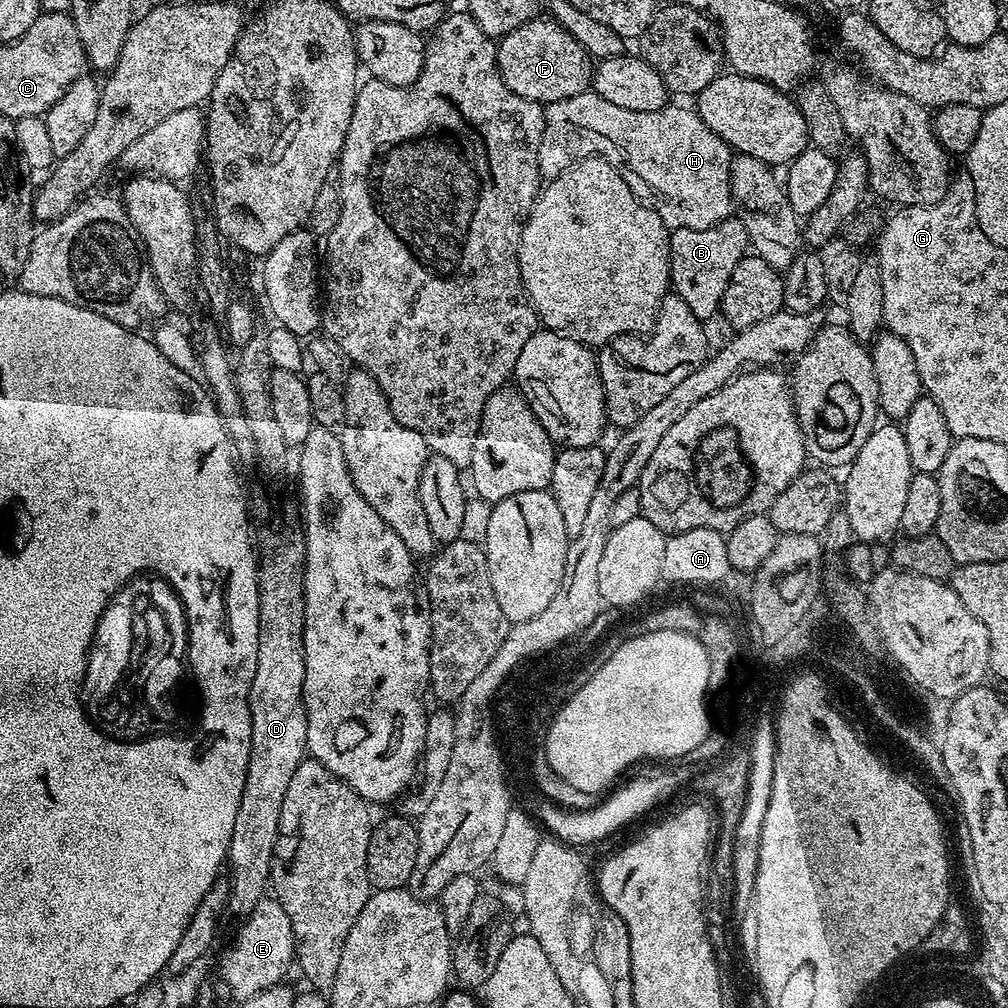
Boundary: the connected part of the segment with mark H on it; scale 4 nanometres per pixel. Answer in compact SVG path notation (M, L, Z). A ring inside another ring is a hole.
M592 90L547 105L544 110L544 133L538 150L541 177L545 181L554 180L582 160L599 158L619 172L641 204L656 212L669 230L702 230L729 219L733 215L734 205L728 177L733 155L728 145L710 130L710 126L706 126L706 122L702 122L691 107L672 107L665 106L649 112L622 110L622 106L606 102L606 98Z

